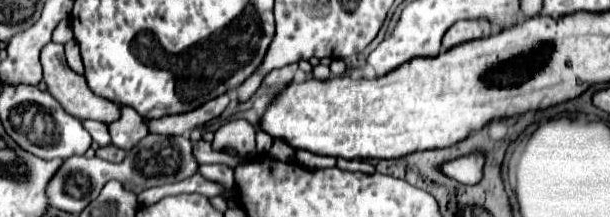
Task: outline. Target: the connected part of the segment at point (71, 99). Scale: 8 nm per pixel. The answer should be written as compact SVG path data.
M58 43L44 45L42 51L40 51L40 63L42 63L42 69L44 69L44 83L46 83L48 93L64 107L64 111L68 111L70 115L74 115L78 119L96 119L96 121L102 121L102 123L112 123L120 117L120 109L118 109L116 103L112 103L104 97L98 97L88 87L84 75L78 75L68 67L68 63L64 59L64 45L58 45Z

